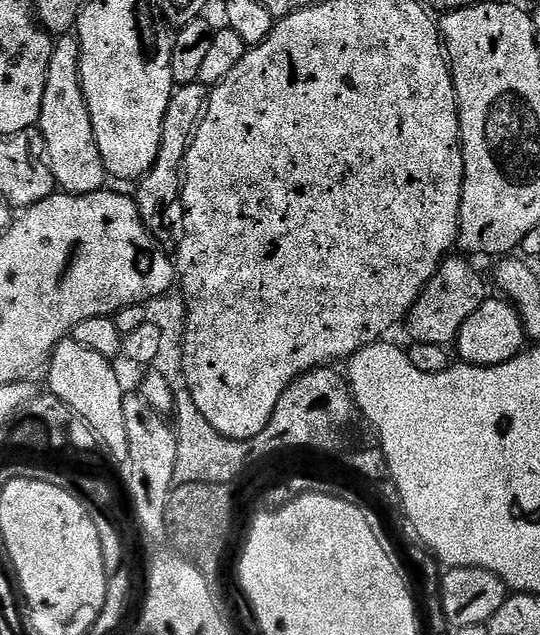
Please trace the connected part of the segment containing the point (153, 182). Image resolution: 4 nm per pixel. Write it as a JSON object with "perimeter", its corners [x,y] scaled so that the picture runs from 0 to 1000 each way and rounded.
{"perimeter":[[[370,128],[326,135],[319,143],[319,156],[307,170],[307,189],[300,195],[300,227],[293,233],[293,252],[285,252],[285,265],[278,265],[278,271],[257,282],[250,294],[254,299],[248,301],[259,345],[276,359],[287,357],[289,337],[300,335],[309,324],[324,326],[333,317],[341,247],[363,211],[363,200],[378,184],[378,172],[385,169],[387,146],[387,137],[374,134]]]}

